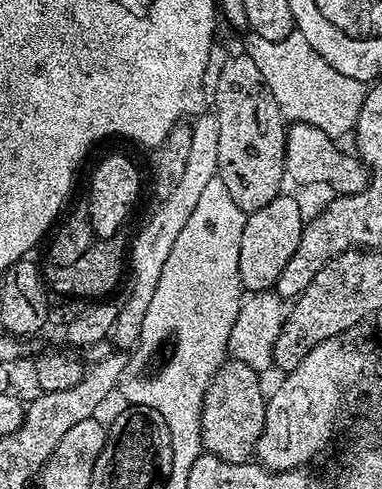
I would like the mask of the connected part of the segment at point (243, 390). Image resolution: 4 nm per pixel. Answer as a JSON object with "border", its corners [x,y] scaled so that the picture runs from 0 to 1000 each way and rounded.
{"border":[[[599,732],[571,748],[537,800],[526,840],[526,914],[539,926],[618,949],[644,947],[670,926],[678,888],[694,869],[699,816],[696,796],[683,796],[683,777],[686,771],[657,748],[647,748],[644,740]]]}

